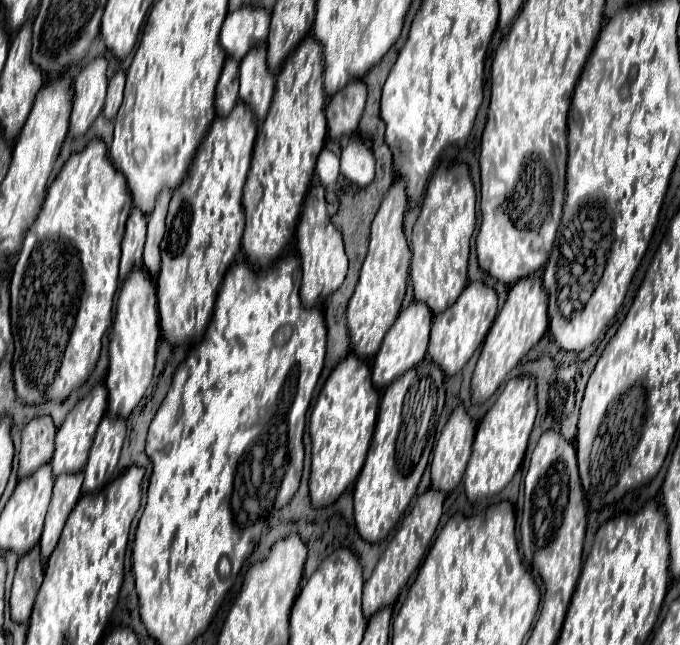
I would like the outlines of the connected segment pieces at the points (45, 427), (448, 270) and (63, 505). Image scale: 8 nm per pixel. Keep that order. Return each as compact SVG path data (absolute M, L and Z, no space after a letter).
M38 416L22 430L20 470L18 478L34 474L42 464L48 464L54 454L54 422L50 416Z
M438 166L432 174L422 212L412 234L412 264L410 276L414 298L430 306L434 314L452 306L468 282L470 238L476 228L476 190L470 180L468 166Z
M60 474L54 484L54 496L48 508L46 524L44 524L44 534L40 538L40 554L42 562L48 562L54 546L58 544L58 534L62 534L64 522L70 516L72 508L76 506L80 498L80 488L82 488L84 474Z

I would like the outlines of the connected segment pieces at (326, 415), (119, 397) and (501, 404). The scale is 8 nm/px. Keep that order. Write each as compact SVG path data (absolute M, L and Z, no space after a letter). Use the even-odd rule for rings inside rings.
M354 354L344 358L326 380L310 418L312 436L310 498L314 508L334 504L356 482L374 434L380 396L372 384L370 368Z
M134 270L130 278L124 280L120 298L116 302L116 316L110 330L110 368L106 376L108 386L108 414L112 418L128 418L132 410L142 400L156 362L158 346L158 306L156 306L156 286L146 274L146 270ZM120 302L120 308L118 308Z
M522 376L514 378L506 384L506 388L500 392L496 404L486 412L482 418L476 440L474 440L474 450L472 458L468 462L466 474L464 474L464 486L466 486L466 496L470 502L482 500L486 496L494 496L504 490L504 486L514 478L516 470L520 468L528 444L528 436L532 432L536 418L536 392L534 392L534 378Z

